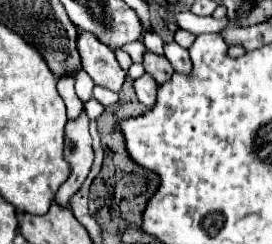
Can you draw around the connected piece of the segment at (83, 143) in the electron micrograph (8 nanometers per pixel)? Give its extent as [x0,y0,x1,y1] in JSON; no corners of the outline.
[56,113,94,205]

